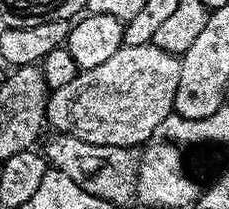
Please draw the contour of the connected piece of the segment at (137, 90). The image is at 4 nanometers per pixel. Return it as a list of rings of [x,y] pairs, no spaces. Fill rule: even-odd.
[[[146,44],[144,46],[122,46],[121,49],[117,50],[112,57],[108,57],[107,61],[104,61],[101,65],[96,65],[95,69],[79,72],[78,76],[73,79],[71,84],[64,85],[63,89],[58,89],[49,94],[48,102],[46,106],[47,118],[54,119],[61,113],[62,116],[66,117],[71,121],[71,130],[75,134],[84,135],[85,139],[90,144],[96,145],[108,145],[109,147],[128,147],[135,148],[141,146],[143,143],[149,142],[155,135],[156,131],[161,128],[162,123],[166,120],[170,114],[173,114],[176,88],[179,84],[180,77],[182,76],[182,65],[181,60],[166,50],[160,50],[160,48],[154,44]]]

